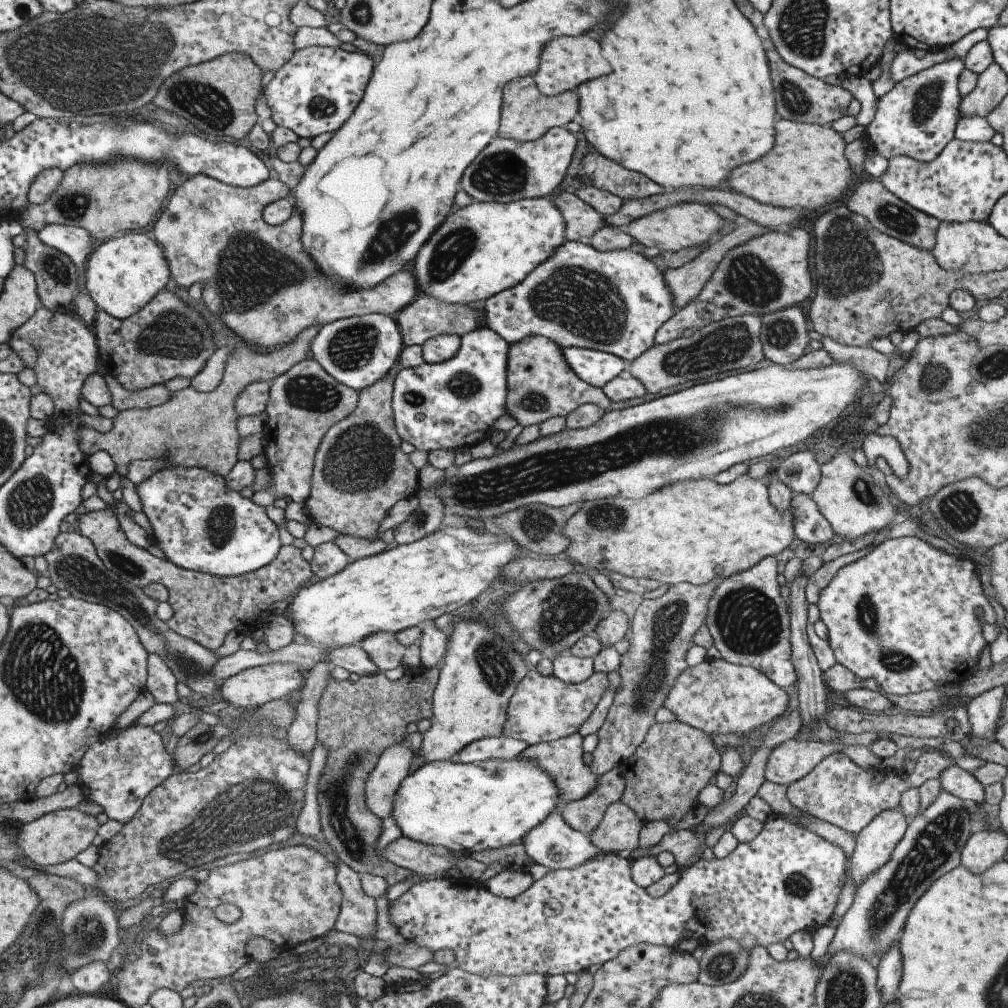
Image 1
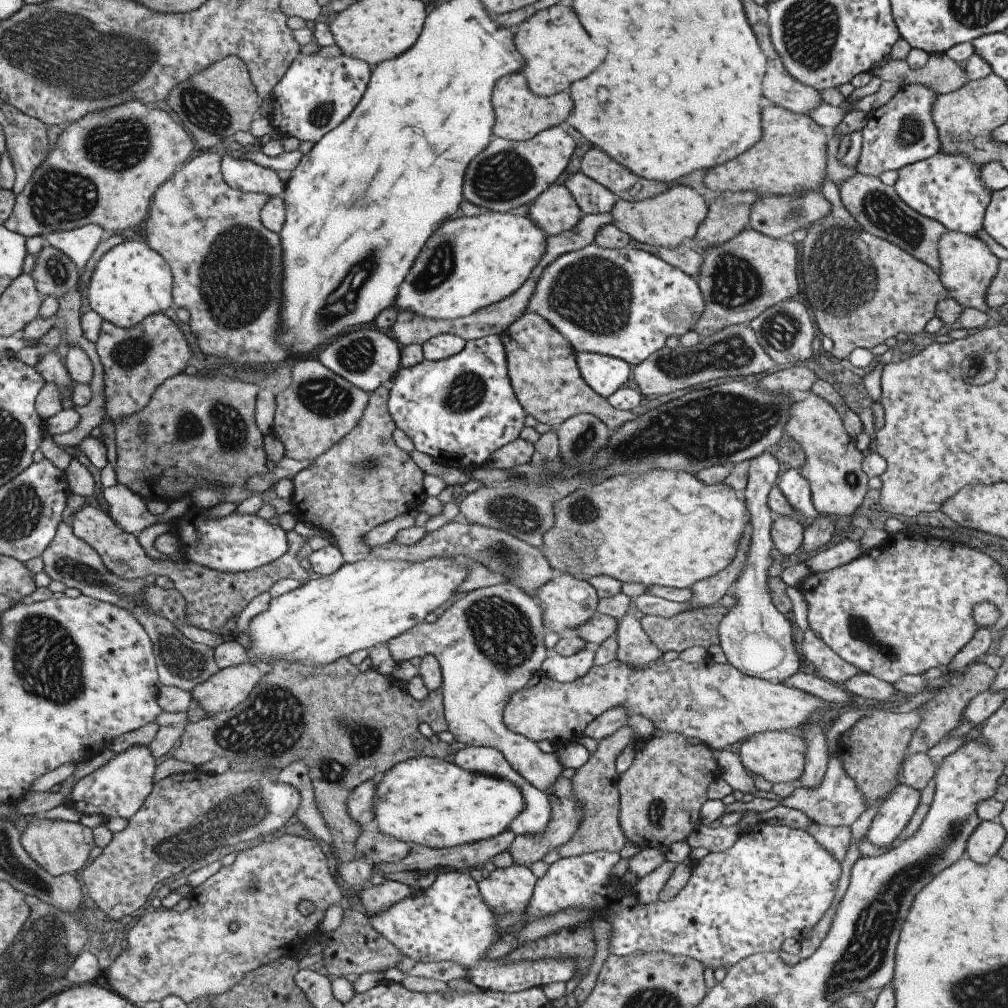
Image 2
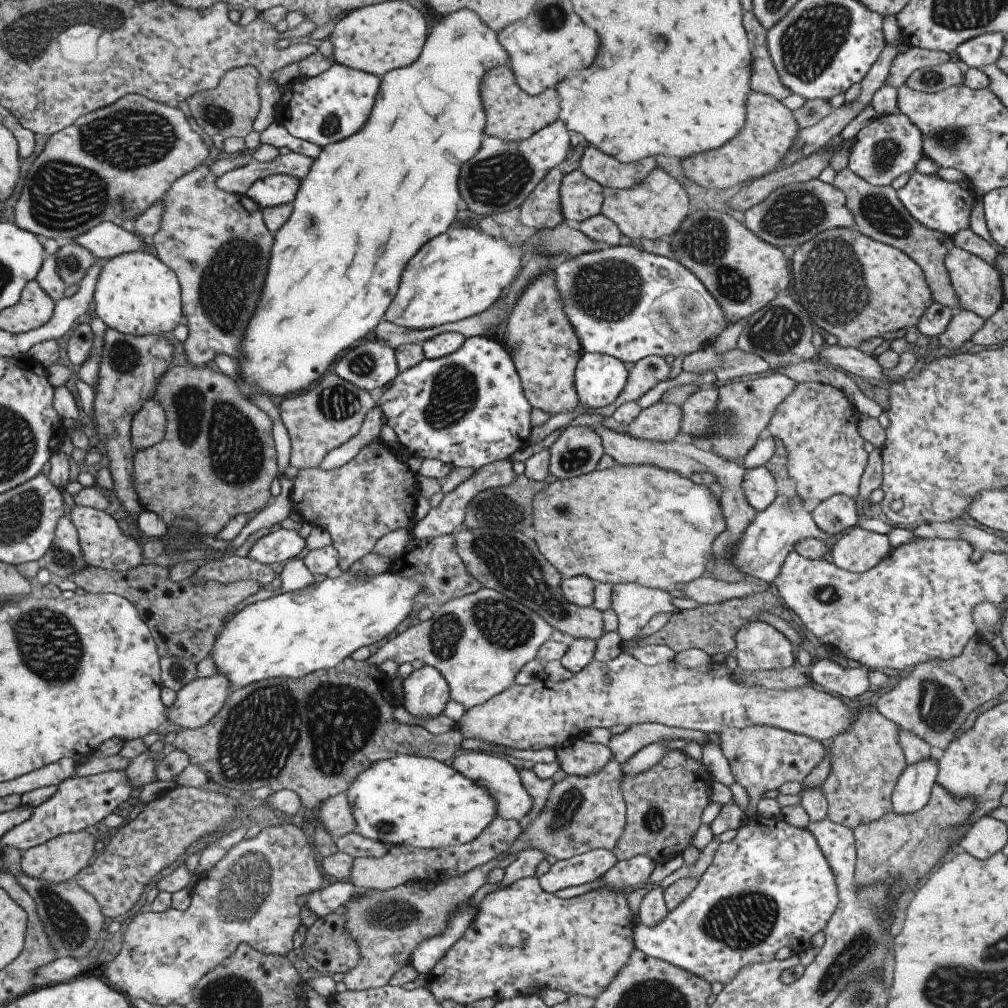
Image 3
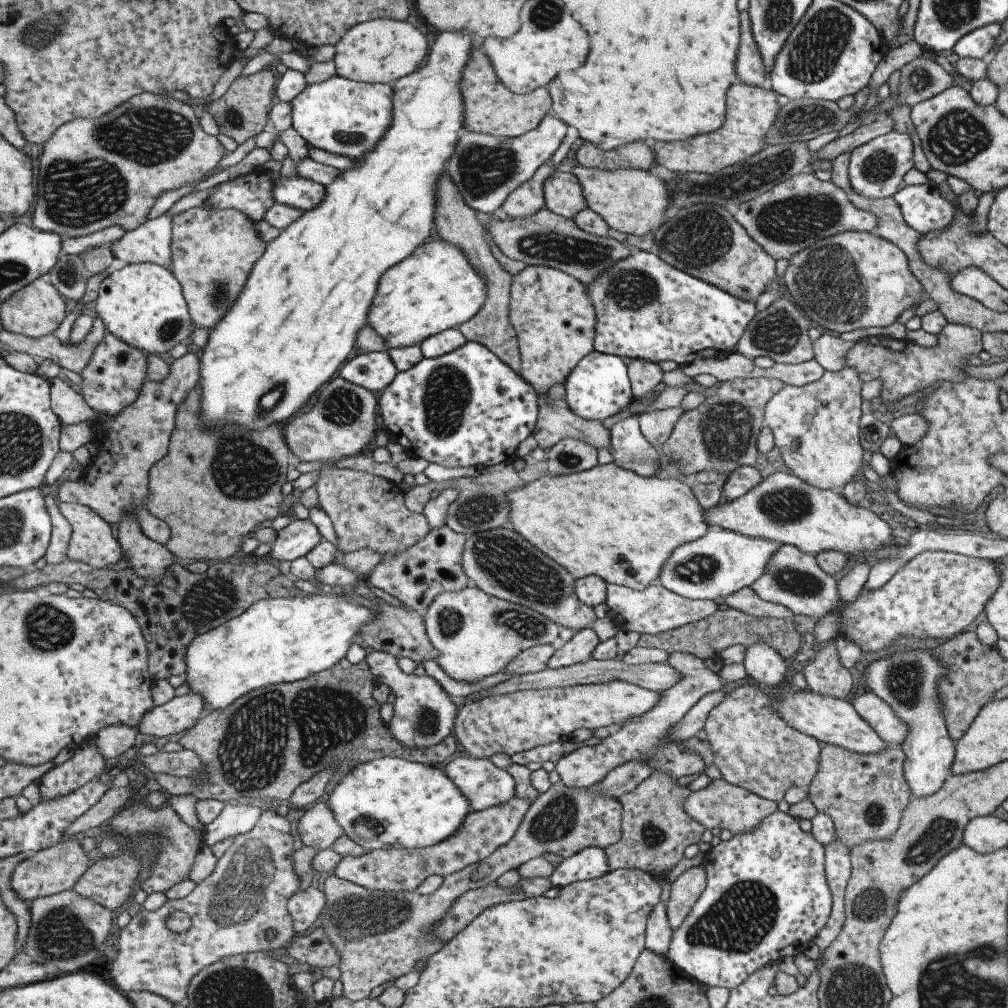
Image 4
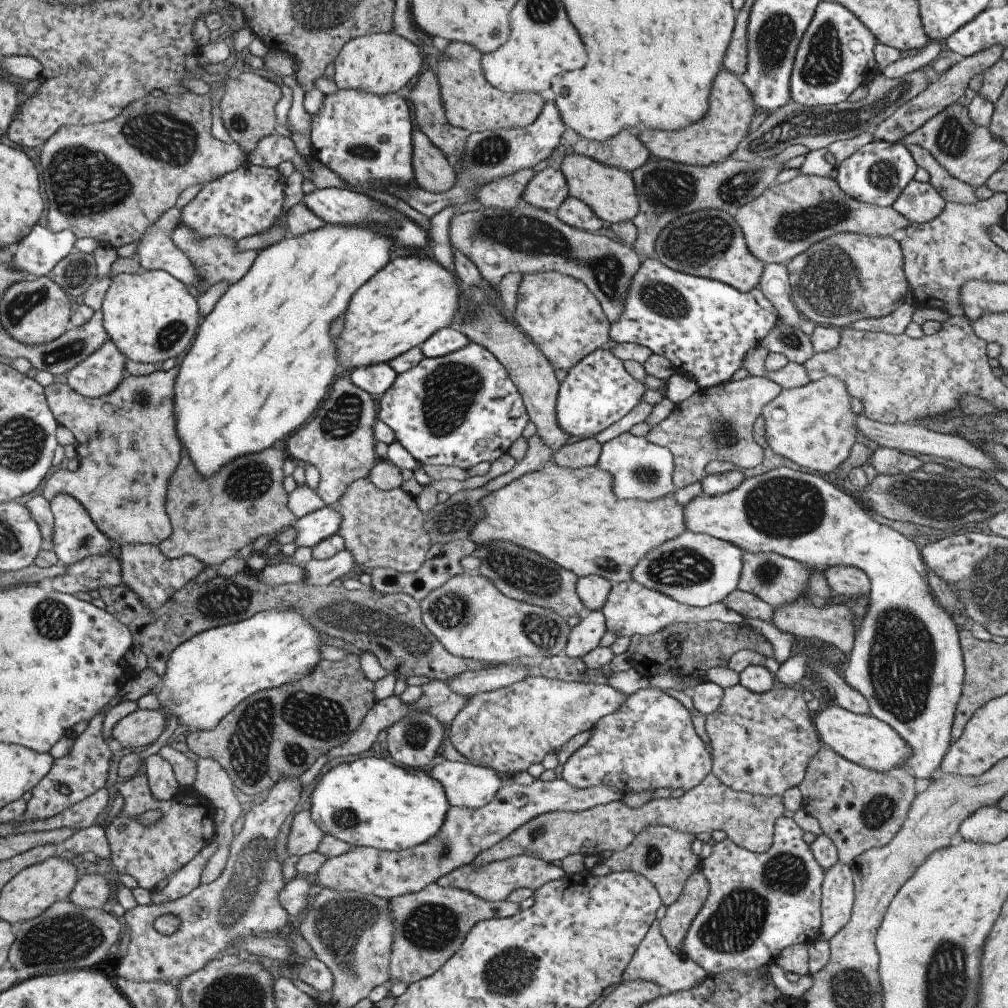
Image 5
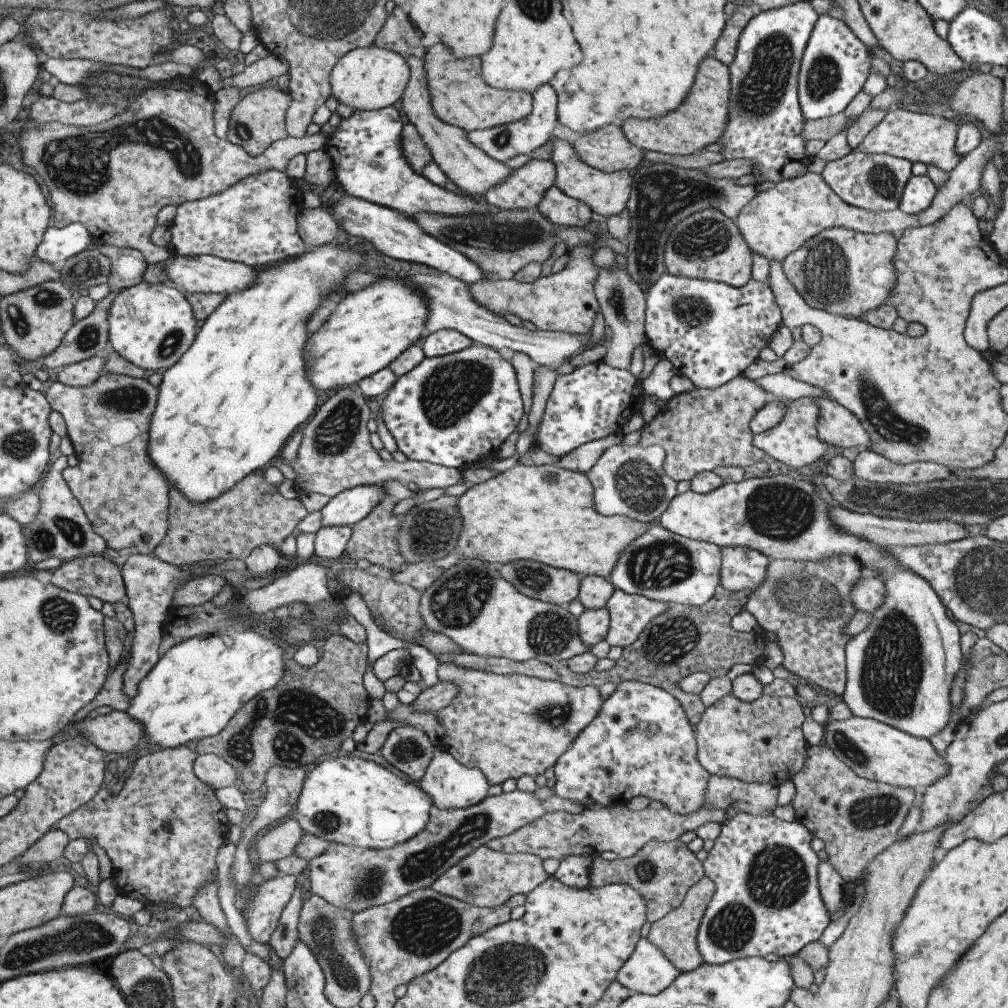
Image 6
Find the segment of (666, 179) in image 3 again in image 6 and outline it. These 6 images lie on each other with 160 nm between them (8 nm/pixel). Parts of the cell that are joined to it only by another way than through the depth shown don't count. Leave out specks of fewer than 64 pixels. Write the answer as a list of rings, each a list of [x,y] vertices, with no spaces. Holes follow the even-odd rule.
[[[552,138],[552,149],[549,161],[554,164],[555,178],[553,186],[572,199],[584,202],[592,212],[608,216],[619,214],[626,208],[626,202],[630,193],[631,172],[625,169],[612,173],[603,172],[594,167],[587,166],[576,156],[572,145],[562,139]]]

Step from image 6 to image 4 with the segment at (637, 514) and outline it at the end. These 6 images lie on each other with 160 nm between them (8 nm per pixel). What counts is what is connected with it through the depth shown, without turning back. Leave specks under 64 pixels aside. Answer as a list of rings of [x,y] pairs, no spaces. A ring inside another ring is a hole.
[[[635,414],[614,424],[608,433],[612,463],[640,477],[655,477],[662,456],[640,433]]]

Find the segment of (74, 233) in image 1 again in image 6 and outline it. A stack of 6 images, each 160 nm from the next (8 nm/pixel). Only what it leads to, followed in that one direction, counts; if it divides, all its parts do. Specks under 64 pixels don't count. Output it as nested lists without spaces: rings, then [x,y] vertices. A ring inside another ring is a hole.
[[[170,251],[170,256],[163,261],[164,271],[168,279],[175,284],[180,284],[190,293],[221,293],[230,295],[251,288],[256,283],[259,270],[249,265],[226,261],[213,255],[199,255],[196,257],[179,256]]]

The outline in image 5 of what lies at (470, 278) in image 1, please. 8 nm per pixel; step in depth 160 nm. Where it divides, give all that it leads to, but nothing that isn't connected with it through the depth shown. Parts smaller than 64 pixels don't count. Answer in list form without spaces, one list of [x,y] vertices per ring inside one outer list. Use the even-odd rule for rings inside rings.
[[[403,256],[391,260],[387,266],[359,286],[343,312],[343,328],[339,337],[332,339],[335,347],[335,358],[338,359],[338,371],[353,370],[369,365],[388,363],[392,358],[404,353],[407,349],[418,347],[436,330],[447,327],[458,309],[459,287],[456,286],[457,276],[439,265],[434,258]]]

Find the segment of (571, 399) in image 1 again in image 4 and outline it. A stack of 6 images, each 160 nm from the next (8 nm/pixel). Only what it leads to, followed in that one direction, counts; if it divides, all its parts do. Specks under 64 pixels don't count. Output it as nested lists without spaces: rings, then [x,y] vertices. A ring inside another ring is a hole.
[[[526,265],[512,276],[508,317],[516,334],[520,374],[537,393],[564,382],[577,361],[593,350],[595,311],[584,286],[572,276],[543,265]],[[681,407],[640,412],[636,418],[640,433],[643,434],[649,445],[658,449],[667,440],[668,434],[682,412]]]

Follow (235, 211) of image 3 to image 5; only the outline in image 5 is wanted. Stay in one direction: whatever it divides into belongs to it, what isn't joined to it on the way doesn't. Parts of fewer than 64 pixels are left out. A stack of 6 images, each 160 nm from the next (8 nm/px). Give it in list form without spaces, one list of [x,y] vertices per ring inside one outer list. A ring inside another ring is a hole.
[[[182,223],[172,230],[170,237],[173,244],[191,259],[198,272],[199,281],[202,283],[197,289],[191,291],[195,296],[203,294],[209,286],[220,280],[225,280],[229,285],[238,281],[249,270],[249,267],[253,264],[257,256],[257,250],[255,249],[249,249],[245,252],[235,252],[233,250],[235,243],[225,237],[212,236],[201,239],[196,236],[194,231],[183,226]],[[177,360],[175,366],[166,372],[123,376],[109,394],[99,398],[84,397],[63,382],[50,383],[46,388],[46,403],[53,417],[74,434],[75,442],[70,453],[78,459],[78,467],[75,472],[69,471],[65,465],[59,467],[47,478],[41,494],[48,501],[59,493],[78,499],[97,530],[120,548],[123,545],[158,545],[172,533],[164,508],[168,482],[180,459],[180,444],[175,436],[172,411],[178,364]]]

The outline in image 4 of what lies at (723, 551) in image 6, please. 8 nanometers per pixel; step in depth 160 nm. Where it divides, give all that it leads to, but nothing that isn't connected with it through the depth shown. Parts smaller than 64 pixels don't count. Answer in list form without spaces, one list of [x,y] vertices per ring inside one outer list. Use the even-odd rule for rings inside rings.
[[[779,545],[770,556],[763,574],[748,586],[761,600],[786,606],[793,617],[807,621],[810,626],[838,605],[837,583],[825,574],[808,554],[789,545]]]

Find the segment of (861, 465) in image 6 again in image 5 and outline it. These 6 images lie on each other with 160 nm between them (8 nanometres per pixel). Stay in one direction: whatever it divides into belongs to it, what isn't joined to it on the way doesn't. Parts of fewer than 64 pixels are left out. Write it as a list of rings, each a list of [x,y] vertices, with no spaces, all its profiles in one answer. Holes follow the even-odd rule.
[[[875,446],[870,452],[871,466],[877,475],[898,475],[919,471],[923,463],[915,456],[909,456],[897,449]]]

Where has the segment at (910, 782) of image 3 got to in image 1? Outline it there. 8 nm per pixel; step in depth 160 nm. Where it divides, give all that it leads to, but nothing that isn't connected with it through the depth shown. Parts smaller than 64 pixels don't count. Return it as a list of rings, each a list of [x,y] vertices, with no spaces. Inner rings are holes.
[[[897,806],[876,814],[856,834],[855,848],[850,858],[855,889],[866,876],[885,864],[906,831],[908,821]]]

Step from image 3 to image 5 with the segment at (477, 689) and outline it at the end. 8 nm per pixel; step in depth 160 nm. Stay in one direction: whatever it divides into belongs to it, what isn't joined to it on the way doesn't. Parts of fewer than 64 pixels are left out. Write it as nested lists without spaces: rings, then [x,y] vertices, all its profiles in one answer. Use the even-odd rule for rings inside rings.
[[[478,572],[451,576],[418,602],[425,628],[453,656],[493,666],[515,660],[536,662],[563,654],[570,627],[560,614],[501,594]]]

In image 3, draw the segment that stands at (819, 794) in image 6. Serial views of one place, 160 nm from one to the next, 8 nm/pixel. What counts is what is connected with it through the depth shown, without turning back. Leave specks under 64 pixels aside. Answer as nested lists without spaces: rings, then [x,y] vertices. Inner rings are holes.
[[[872,710],[856,714],[852,725],[846,731],[829,740],[827,746],[830,762],[829,773],[819,786],[828,806],[826,818],[829,821],[853,830],[856,826],[879,820],[883,815],[891,813],[892,790],[906,765],[903,751],[896,738],[897,729],[899,729],[897,718],[884,716],[878,711]]]

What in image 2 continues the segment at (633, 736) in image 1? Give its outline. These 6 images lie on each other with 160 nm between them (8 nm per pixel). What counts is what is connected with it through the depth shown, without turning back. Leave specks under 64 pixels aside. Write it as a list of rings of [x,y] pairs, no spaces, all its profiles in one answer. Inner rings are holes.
[[[747,529],[745,534],[743,534],[743,538],[739,539],[736,544],[736,551],[732,561],[717,574],[698,580],[690,586],[692,597],[689,601],[691,604],[711,607],[712,604],[717,603],[724,594],[731,590],[734,582],[746,565],[749,538],[750,534]],[[625,725],[616,730],[607,738],[601,739],[597,743],[595,752],[575,769],[570,777],[570,790],[581,806],[580,819],[571,838],[564,842],[556,851],[559,858],[576,857],[593,851],[609,851],[618,853],[626,840],[618,823],[619,799],[618,799],[618,778],[619,774],[614,767],[615,757],[625,746],[632,744],[631,734],[633,730]]]

